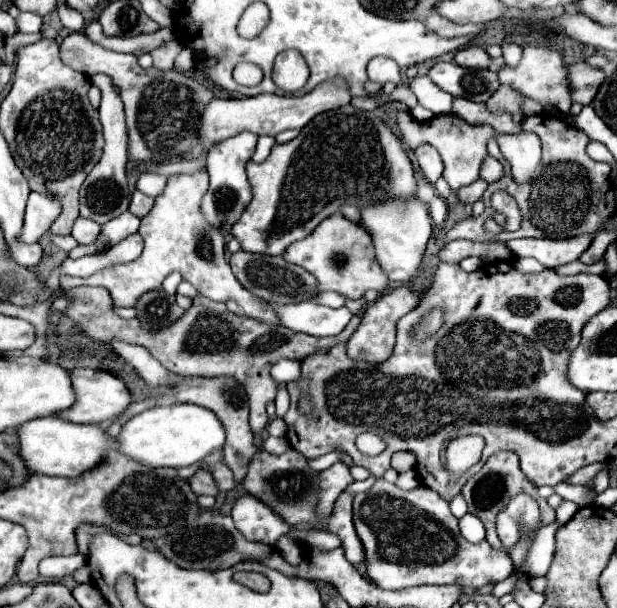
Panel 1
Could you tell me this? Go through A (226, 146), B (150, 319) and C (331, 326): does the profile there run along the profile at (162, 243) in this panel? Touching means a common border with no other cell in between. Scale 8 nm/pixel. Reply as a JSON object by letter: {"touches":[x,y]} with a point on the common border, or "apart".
{"A":{"touches":[201,210]},"B":{"touches":[144,293]},"C":{"touches":[276,314]}}

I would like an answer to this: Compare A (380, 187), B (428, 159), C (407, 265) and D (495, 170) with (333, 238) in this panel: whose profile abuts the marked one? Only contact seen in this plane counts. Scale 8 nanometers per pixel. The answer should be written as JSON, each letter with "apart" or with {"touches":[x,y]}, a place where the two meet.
{"A":{"touches":[311,232]},"B":"apart","C":{"touches":[375,254]},"D":"apart"}

